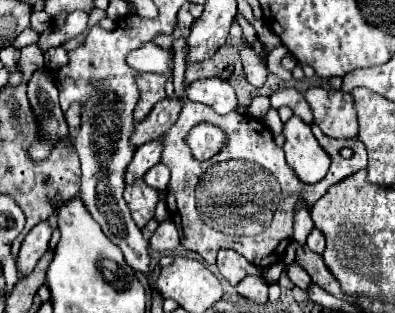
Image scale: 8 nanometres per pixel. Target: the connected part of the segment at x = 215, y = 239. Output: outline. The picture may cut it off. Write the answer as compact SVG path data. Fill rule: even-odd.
M184 102L178 120L164 134L164 148L162 148L162 158L160 158L160 162L170 168L170 184L166 188L166 206L168 206L170 218L174 220L174 224L176 224L179 231L180 244L186 250L192 250L192 252L200 254L206 260L206 264L214 264L218 250L222 250L222 248L236 250L238 254L242 254L248 262L252 262L258 268L268 268L276 262L282 262L282 254L286 252L288 244L292 242L292 224L294 224L296 204L306 202L308 208L312 208L328 192L330 186L334 186L340 180L344 180L346 176L366 168L366 148L360 140L334 140L334 138L328 138L316 124L311 125L311 130L316 140L320 142L320 146L332 156L332 164L330 164L330 170L328 170L324 180L320 180L318 184L308 186L308 184L302 184L296 178L290 178L285 153L282 148L274 144L274 136L272 136L270 128L266 126L264 120L252 118L250 114L238 114L238 112L230 112L230 114L220 116L210 106L204 106L204 104L198 104L198 102ZM198 122L212 122L212 124L224 128L228 138L230 138L220 154L216 154L214 158L204 160L204 162L196 160L190 154L190 148L184 144L184 138L186 138L188 130ZM342 148L350 148L354 152L352 158L342 158L340 156ZM274 180L280 184L280 200L276 200L276 206L274 206L274 200L272 200L272 182ZM198 182L202 184L200 214L198 214L198 208L196 208L196 186L198 186Z

